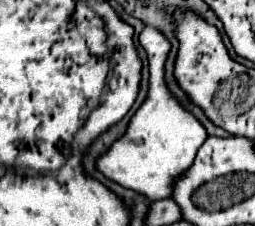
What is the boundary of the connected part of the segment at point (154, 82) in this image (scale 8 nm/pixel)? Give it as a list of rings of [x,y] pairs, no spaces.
[[[144,27],[140,33],[140,43],[148,53],[148,69],[150,69],[150,89],[148,99],[138,109],[138,113],[130,119],[130,127],[122,139],[118,139],[108,153],[98,159],[98,169],[112,181],[144,193],[150,199],[166,199],[172,195],[172,185],[176,185],[176,177],[186,173],[192,167],[196,151],[208,139],[204,125],[186,111],[180,101],[172,95],[166,85],[166,59],[172,49],[172,43],[154,27]]]

